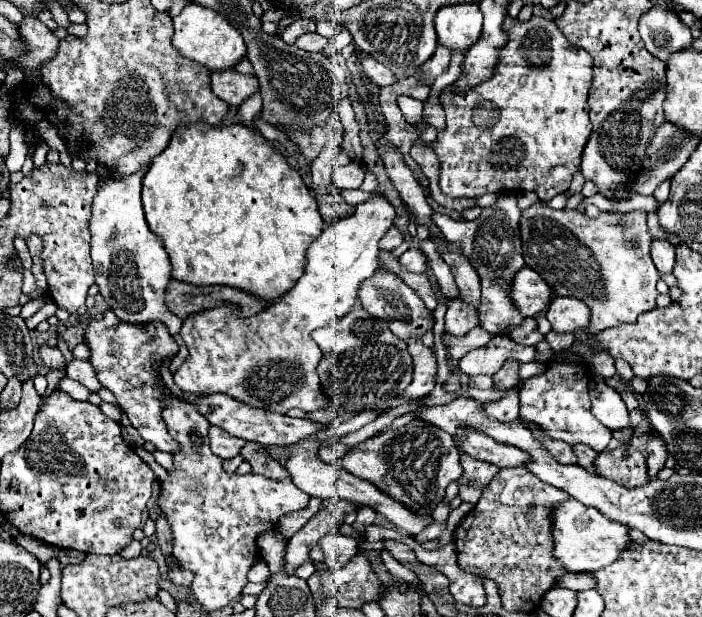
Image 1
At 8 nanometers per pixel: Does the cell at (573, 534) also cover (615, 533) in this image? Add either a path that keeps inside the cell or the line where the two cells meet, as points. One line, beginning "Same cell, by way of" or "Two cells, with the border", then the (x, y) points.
Same cell, by way of (594, 534)

